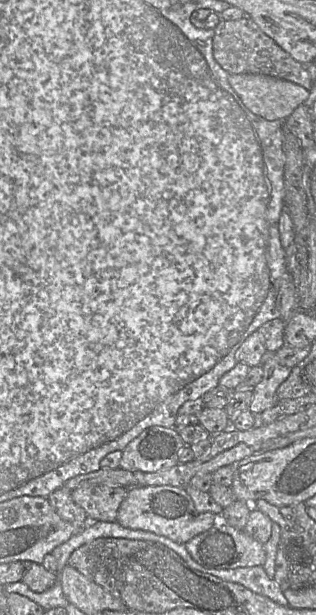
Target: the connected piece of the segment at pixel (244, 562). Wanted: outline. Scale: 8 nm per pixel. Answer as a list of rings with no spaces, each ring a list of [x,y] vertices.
[[[221,521],[207,531],[194,536],[184,545],[197,563],[208,568],[234,569],[263,566],[266,560],[266,552],[262,543],[247,534],[245,530],[236,529]]]

